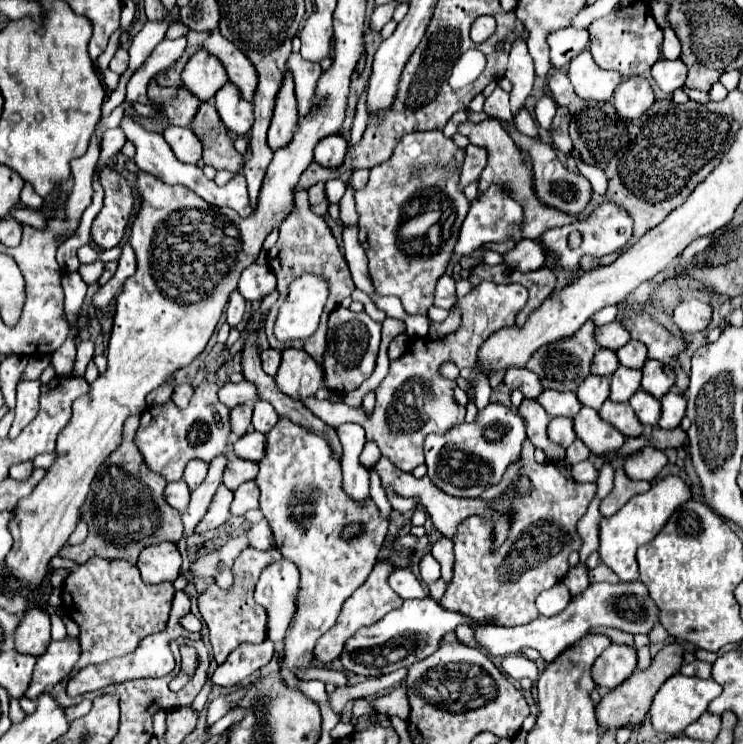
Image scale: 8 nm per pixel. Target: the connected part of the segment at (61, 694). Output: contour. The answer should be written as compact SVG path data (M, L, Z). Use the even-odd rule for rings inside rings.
M68 679L60 681L60 683L50 691L50 695L52 695L60 705L70 707L70 705L72 705L72 697L68 697L68 693L66 693L66 681L68 681Z

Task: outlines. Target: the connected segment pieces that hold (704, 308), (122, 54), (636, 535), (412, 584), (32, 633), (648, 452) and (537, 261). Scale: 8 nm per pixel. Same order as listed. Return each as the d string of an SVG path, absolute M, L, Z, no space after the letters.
M692 299L692 301L682 301L674 309L674 323L682 333L698 333L708 327L712 319L712 307L704 301Z
M120 47L120 49L116 51L116 55L112 57L112 61L110 61L110 71L114 71L114 73L124 73L126 67L128 67L128 51Z
M668 475L652 485L650 491L634 495L616 515L600 521L600 561L608 565L620 581L636 581L638 579L638 563L636 549L656 537L656 533L666 525L668 517L684 505L684 501L692 499L690 485L684 483L678 475Z
M396 567L392 571L392 575L388 577L388 585L402 597L402 599L412 599L412 597L426 597L420 581L414 577L414 573L410 569L402 569Z
M30 609L26 611L24 619L20 621L16 633L16 651L28 655L42 655L50 643L50 617L44 609Z
M644 447L632 455L626 457L624 461L624 471L630 479L644 479L644 481L652 481L662 467L668 463L664 451L656 449L656 447Z
M522 239L512 251L508 251L504 255L506 263L518 271L536 271L536 269L542 269L548 261L548 255L546 255L546 249L534 241L534 239Z

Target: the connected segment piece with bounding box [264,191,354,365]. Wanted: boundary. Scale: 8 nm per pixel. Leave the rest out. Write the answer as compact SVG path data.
M298 191L298 193L296 193L296 207L294 207L294 211L280 223L280 237L278 237L276 247L278 247L278 255L276 255L276 259L268 259L268 265L270 265L270 269L274 271L274 275L278 277L280 299L270 307L270 311L268 311L268 315L266 315L264 329L266 329L266 335L268 335L268 343L270 343L270 347L276 347L278 351L282 351L282 349L286 347L282 341L276 341L276 337L274 337L276 313L278 313L280 305L284 303L282 299L288 297L288 285L290 285L296 277L300 277L300 275L304 275L304 273L316 273L316 275L320 275L320 277L324 277L324 279L328 281L328 291L330 291L330 295L328 295L328 301L326 301L326 305L324 305L322 321L320 321L320 325L318 325L314 337L308 337L308 339L306 339L306 349L304 349L304 351L310 353L310 355L322 365L322 353L324 353L324 349L326 349L326 329L328 329L328 327L326 327L326 319L328 319L330 311L334 311L334 309L340 305L340 301L342 301L344 297L350 297L350 293L354 291L354 281L352 281L352 277L350 277L350 273L348 273L348 265L346 265L346 261L344 261L344 255L340 253L338 243L336 243L336 239L332 237L332 233L330 233L326 221L310 211L306 191Z

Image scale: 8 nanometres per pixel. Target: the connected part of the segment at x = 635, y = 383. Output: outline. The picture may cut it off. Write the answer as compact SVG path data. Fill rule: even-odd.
M618 367L616 373L612 373L610 377L612 387L610 387L610 399L620 403L620 401L628 401L638 389L640 389L640 381L642 381L642 371L640 369L628 369L628 367Z

